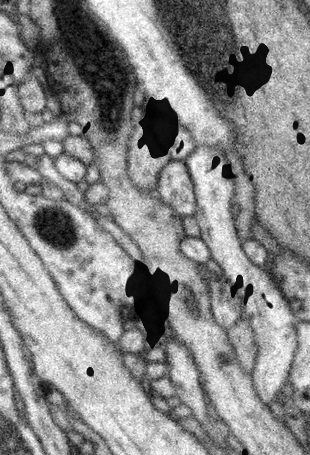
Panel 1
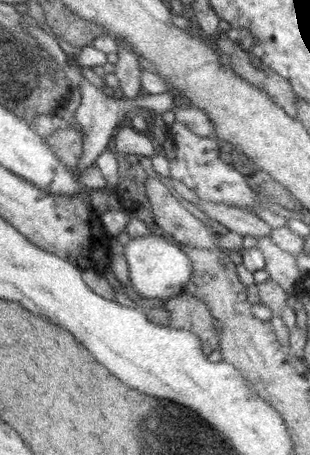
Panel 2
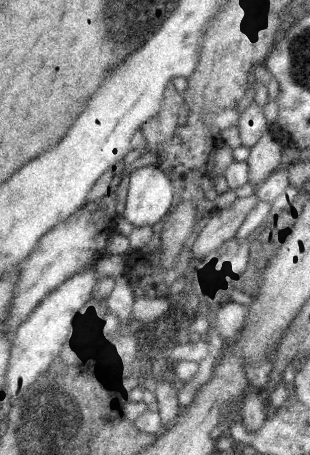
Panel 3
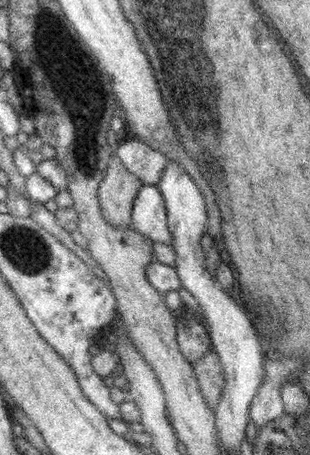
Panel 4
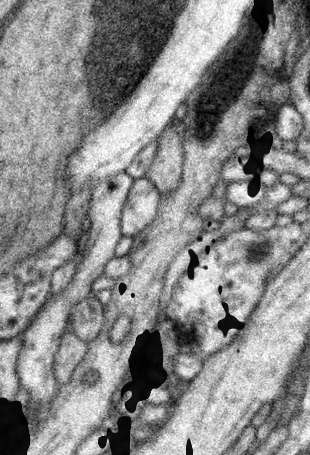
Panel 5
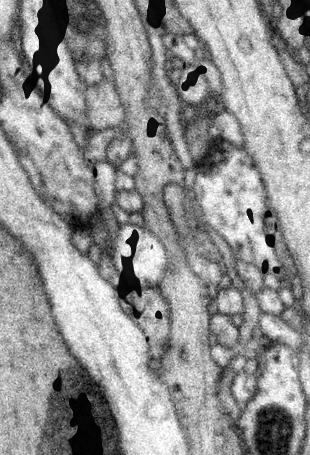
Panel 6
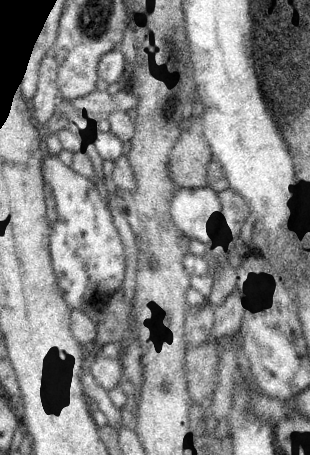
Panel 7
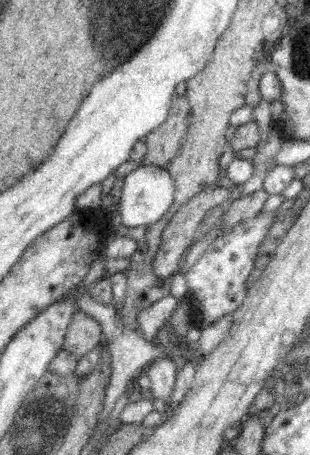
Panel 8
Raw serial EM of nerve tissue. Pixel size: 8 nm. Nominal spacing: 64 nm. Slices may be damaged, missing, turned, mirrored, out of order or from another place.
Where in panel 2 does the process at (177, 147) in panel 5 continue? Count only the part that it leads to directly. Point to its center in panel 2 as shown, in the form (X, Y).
(190, 313)

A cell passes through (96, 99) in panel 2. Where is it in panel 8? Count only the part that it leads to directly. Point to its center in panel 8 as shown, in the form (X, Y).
(129, 352)

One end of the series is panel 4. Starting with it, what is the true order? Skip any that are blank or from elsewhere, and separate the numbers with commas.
4, 1, 5, 7, 6, 8, 2, 3

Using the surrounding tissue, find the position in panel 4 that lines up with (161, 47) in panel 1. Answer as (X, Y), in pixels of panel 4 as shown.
(138, 73)

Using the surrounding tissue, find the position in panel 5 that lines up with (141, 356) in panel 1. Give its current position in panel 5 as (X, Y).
(175, 381)

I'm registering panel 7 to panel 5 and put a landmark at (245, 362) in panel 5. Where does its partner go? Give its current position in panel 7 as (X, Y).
(32, 302)

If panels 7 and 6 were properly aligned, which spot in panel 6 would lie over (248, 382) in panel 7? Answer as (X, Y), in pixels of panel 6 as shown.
(57, 101)

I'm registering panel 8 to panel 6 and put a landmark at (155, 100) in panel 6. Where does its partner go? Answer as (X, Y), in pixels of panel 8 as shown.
(129, 353)

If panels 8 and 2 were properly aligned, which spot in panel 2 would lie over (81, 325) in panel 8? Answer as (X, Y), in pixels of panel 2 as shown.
(66, 152)

